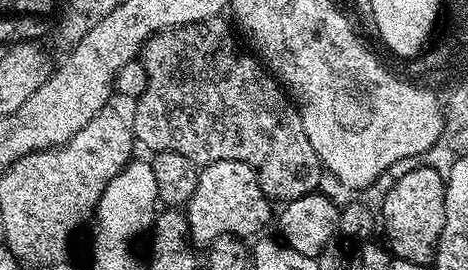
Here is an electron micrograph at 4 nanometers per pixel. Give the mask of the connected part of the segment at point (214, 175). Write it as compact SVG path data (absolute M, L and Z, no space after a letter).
M236 160L211 162L199 169L196 192L192 192L184 207L190 229L188 237L191 243L209 244L216 236L225 234L234 234L243 240L249 239L249 234L261 235L265 231L262 229L272 222L270 206L271 199L260 188L260 180L251 166Z

